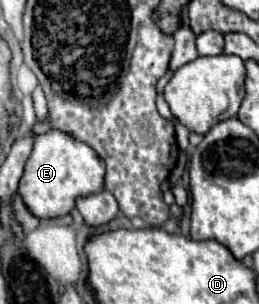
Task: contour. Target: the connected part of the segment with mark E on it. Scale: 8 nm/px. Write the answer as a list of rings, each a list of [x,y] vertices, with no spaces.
[[[52,127],[34,139],[32,155],[26,161],[18,193],[36,217],[58,217],[72,211],[76,197],[102,191],[104,173],[104,161],[88,143]]]

